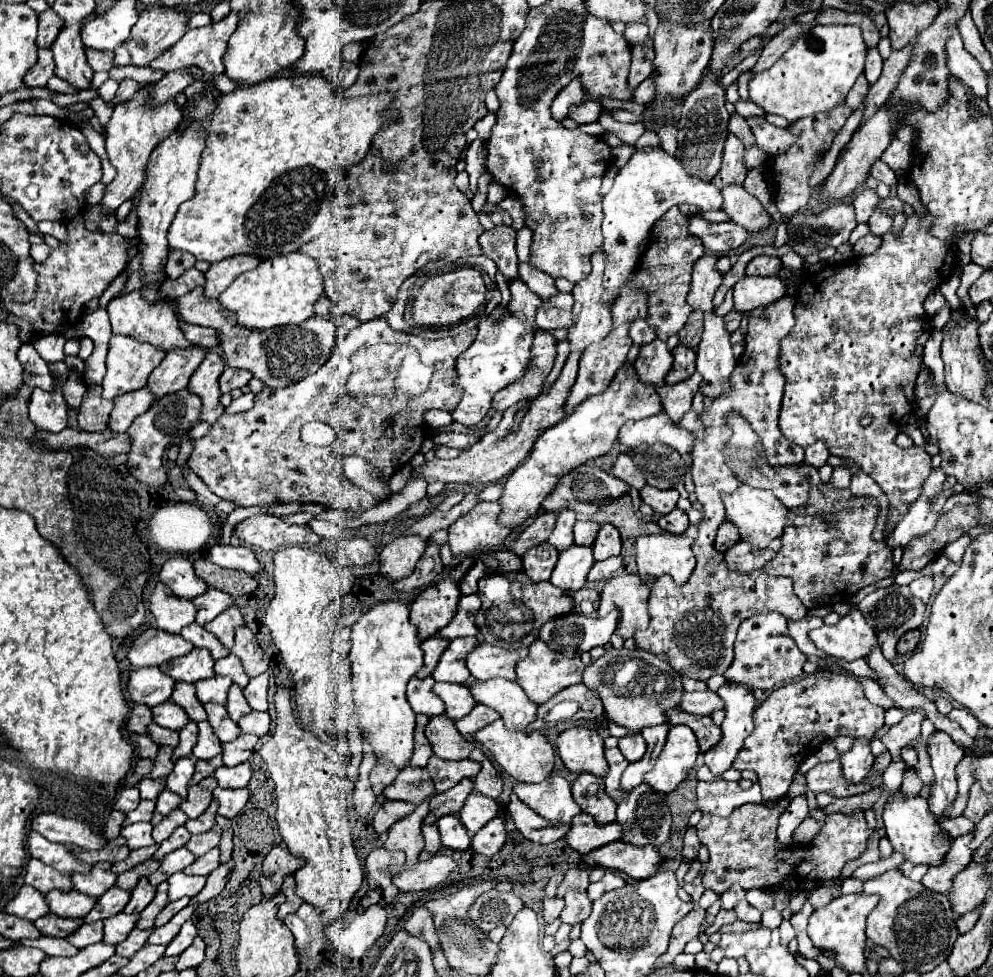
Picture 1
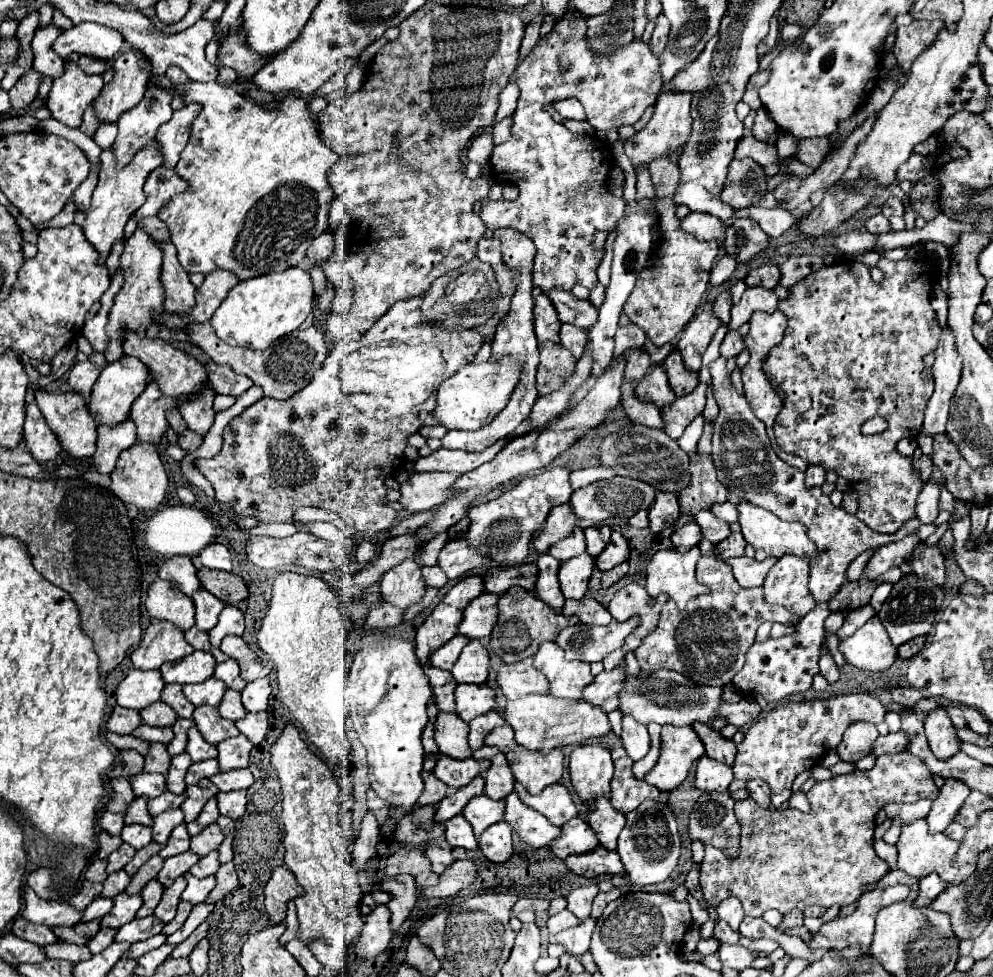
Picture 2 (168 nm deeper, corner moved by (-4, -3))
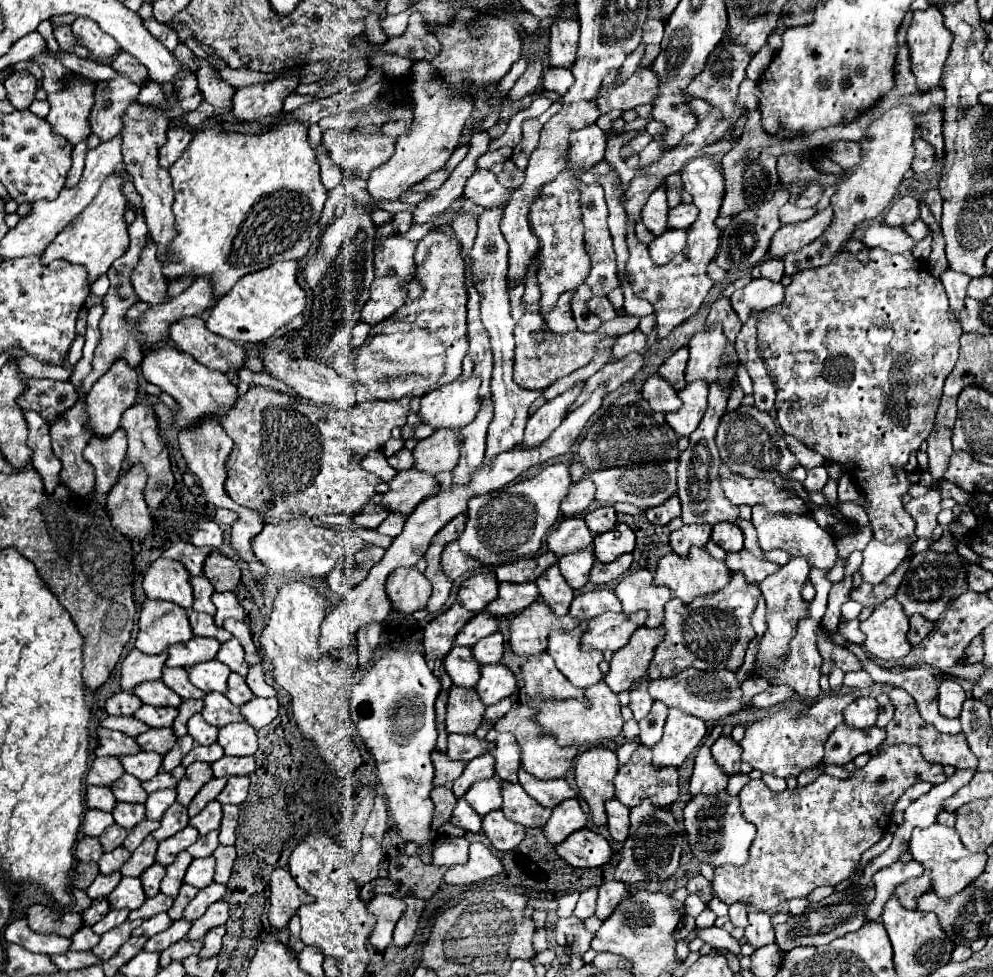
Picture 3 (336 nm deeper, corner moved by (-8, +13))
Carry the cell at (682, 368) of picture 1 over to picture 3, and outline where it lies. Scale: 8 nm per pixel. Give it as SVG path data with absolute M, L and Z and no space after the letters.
M679 348L675 354L671 354L659 368L659 376L663 376L665 380L671 382L671 386L675 390L681 390L687 386L685 382L685 368L687 368L687 358L689 358L689 352L687 348Z

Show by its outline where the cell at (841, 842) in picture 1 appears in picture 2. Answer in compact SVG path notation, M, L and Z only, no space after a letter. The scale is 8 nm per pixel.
M907 751L879 756L872 769L856 770L849 776L835 776L833 780L815 784L807 792L811 804L807 816L790 808L784 811L761 808L751 798L735 802L735 816L743 828L741 856L729 860L715 848L705 848L705 860L701 864L705 902L719 906L725 898L735 896L751 918L771 908L787 914L791 908L845 906L861 896L867 882L885 876L889 866L873 850L877 812L889 802L933 800L939 788L921 759Z

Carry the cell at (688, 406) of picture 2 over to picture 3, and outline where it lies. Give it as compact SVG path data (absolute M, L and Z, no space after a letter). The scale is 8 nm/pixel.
M695 380L677 392L683 400L683 406L677 412L665 414L669 426L677 432L677 436L689 436L701 422L707 410L707 388L709 384L705 380Z

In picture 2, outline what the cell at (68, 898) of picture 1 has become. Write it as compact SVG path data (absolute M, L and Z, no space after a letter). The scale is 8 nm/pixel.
M99 896L97 900L93 900L93 904L89 904L89 908L83 910L83 922L91 922L95 918L103 918L111 908L113 908L113 900Z

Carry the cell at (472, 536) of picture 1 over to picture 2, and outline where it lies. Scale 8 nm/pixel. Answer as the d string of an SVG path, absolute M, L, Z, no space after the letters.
M459 538L459 540L449 540L443 546L437 564L447 574L449 582L453 582L465 574L471 574L471 570L485 566L487 560L473 548L469 548L465 538Z

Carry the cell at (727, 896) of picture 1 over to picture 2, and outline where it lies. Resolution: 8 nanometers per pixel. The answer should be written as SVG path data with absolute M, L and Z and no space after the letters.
M737 898L733 900L723 900L723 904L717 906L717 914L721 920L725 920L735 932L739 930L739 924L743 920L743 908L741 908L741 902Z

